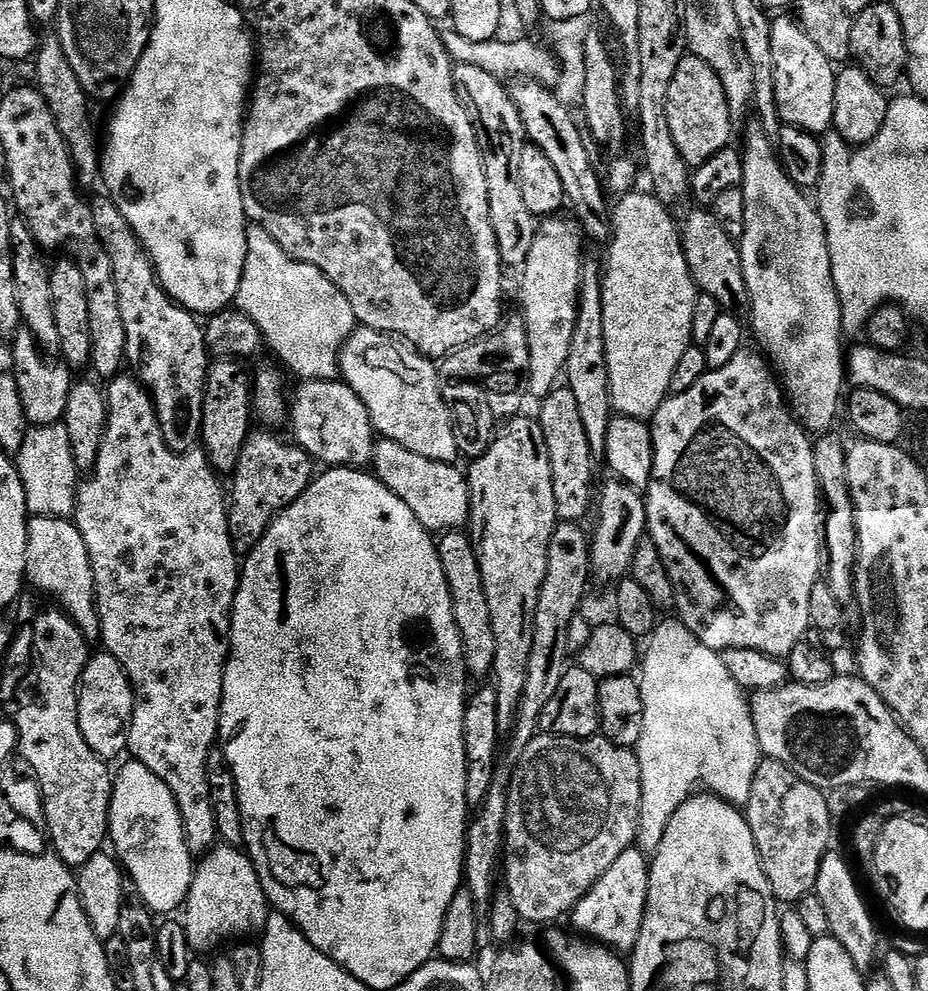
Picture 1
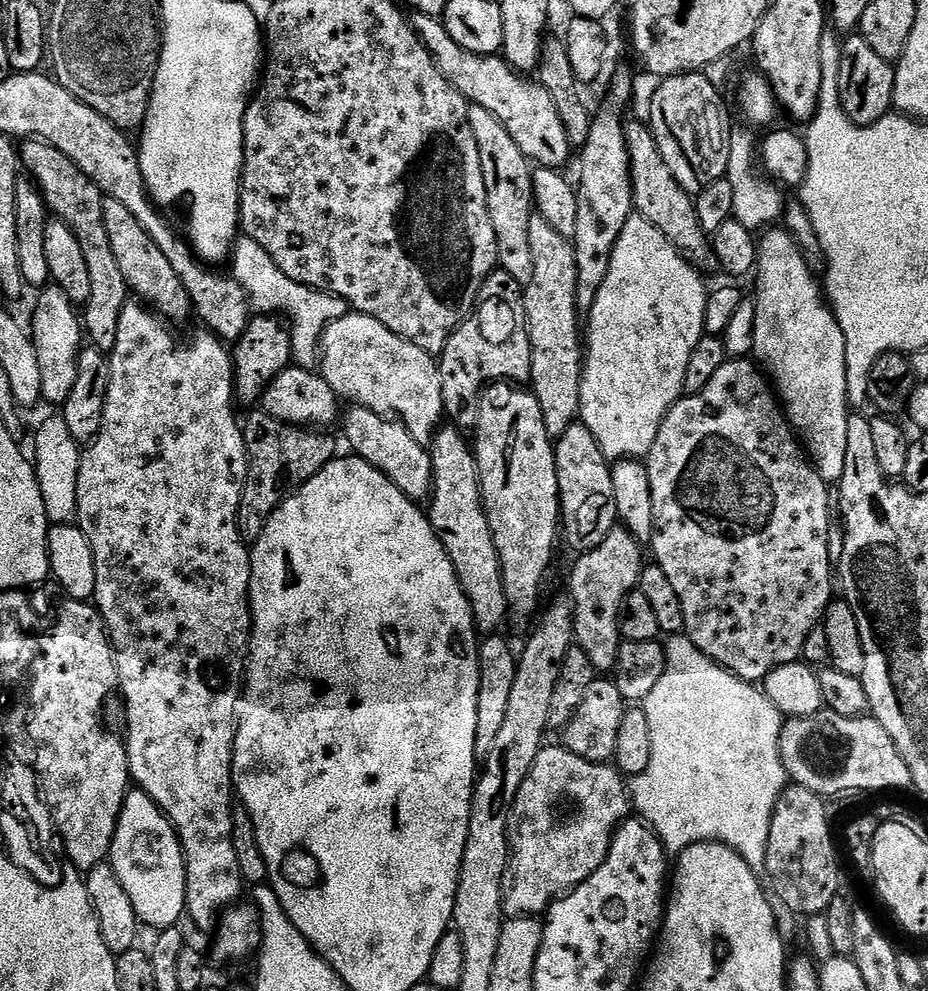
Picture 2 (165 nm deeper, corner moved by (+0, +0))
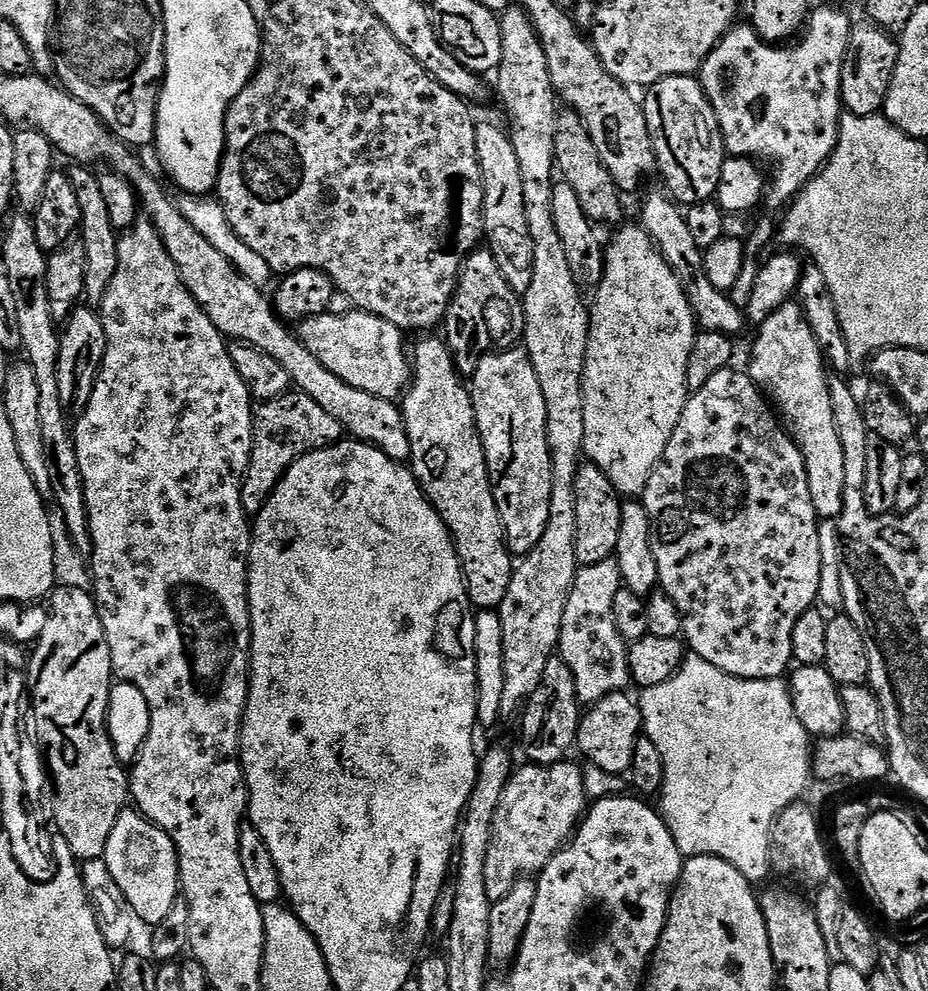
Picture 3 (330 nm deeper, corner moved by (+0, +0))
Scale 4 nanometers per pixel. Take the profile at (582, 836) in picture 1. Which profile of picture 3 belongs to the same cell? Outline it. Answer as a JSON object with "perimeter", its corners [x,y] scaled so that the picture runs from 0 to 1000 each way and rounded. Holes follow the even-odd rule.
{"perimeter":[[[605,769],[601,771],[566,770],[566,775],[557,774],[547,786],[545,797],[541,801],[541,809],[537,809],[537,817],[532,821],[532,834],[528,846],[528,858],[524,870],[524,902],[531,910],[545,906],[553,894],[561,886],[573,886],[585,880],[588,873],[597,867],[603,857],[615,849],[626,827],[631,822],[636,804],[629,788],[630,780],[625,780],[621,771]]]}

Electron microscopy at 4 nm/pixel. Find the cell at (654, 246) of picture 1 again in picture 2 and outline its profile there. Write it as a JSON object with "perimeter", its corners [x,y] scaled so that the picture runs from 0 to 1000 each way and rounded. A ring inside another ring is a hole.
{"perimeter":[[[688,216],[681,217],[675,224],[675,228],[670,228],[670,236],[666,236],[666,242],[662,244],[662,252],[657,256],[653,279],[649,281],[649,287],[644,289],[638,311],[631,317],[631,354],[628,356],[629,376],[625,382],[625,419],[623,421],[624,427],[629,428],[631,434],[636,434],[636,438],[640,440],[656,465],[697,461],[711,433],[711,427],[716,425],[717,418],[727,410],[737,396],[739,369],[744,367],[744,357],[748,353],[748,349],[752,349],[752,345],[761,337],[759,317],[764,297],[764,292],[759,291],[758,281],[746,270],[749,269],[738,262],[736,256],[720,243],[718,236],[713,236],[713,232],[709,232],[709,228],[696,224],[696,220],[692,220]]]}

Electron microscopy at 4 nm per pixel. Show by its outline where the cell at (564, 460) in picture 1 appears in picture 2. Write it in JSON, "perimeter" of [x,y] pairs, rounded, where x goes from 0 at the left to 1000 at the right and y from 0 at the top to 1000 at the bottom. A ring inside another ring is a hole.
{"perimeter":[[[617,426],[611,434],[605,439],[598,441],[597,455],[599,457],[599,477],[601,478],[601,494],[603,495],[603,524],[606,526],[606,545],[613,549],[614,552],[621,553],[622,558],[634,557],[635,554],[647,549],[649,543],[657,537],[657,535],[665,530],[666,522],[664,520],[664,510],[658,508],[659,503],[659,474],[657,471],[657,465],[654,460],[651,459],[650,454],[644,450],[644,446],[636,434],[631,434],[631,430],[624,426]]]}

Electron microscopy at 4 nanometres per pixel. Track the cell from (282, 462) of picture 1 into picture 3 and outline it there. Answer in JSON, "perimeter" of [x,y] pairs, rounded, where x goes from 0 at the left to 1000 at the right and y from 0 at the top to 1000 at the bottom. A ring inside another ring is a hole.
{"perimeter":[[[311,394],[307,400],[301,400],[294,404],[286,404],[277,407],[274,412],[272,426],[272,461],[267,467],[267,477],[263,480],[261,490],[261,511],[268,522],[280,520],[289,502],[296,497],[303,484],[310,477],[319,464],[323,464],[333,456],[348,456],[357,453],[366,443],[372,443],[371,431],[351,418],[338,402],[334,402],[329,396]]]}

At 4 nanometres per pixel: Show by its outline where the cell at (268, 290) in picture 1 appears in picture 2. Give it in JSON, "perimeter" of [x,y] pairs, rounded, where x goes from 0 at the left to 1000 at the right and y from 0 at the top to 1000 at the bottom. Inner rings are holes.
{"perimeter":[[[268,238],[255,241],[248,259],[249,277],[259,286],[268,308],[280,317],[301,317],[308,321],[315,336],[315,362],[322,370],[333,373],[343,367],[345,338],[364,321],[375,318],[377,312],[372,303],[358,298],[357,294],[332,291],[329,287],[317,285],[295,268],[291,256],[278,248]]]}

